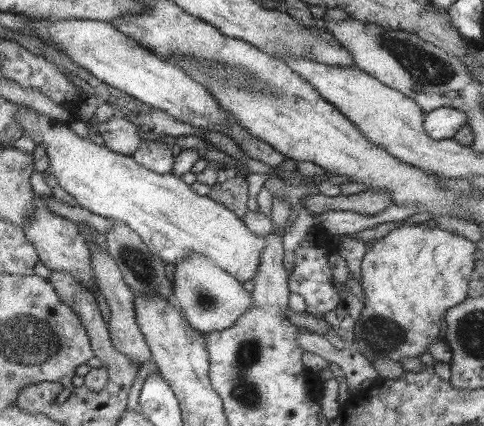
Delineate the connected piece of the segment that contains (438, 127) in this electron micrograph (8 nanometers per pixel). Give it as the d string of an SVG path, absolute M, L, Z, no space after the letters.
M436 108L424 115L423 129L432 139L450 139L466 124L462 111L450 108Z

